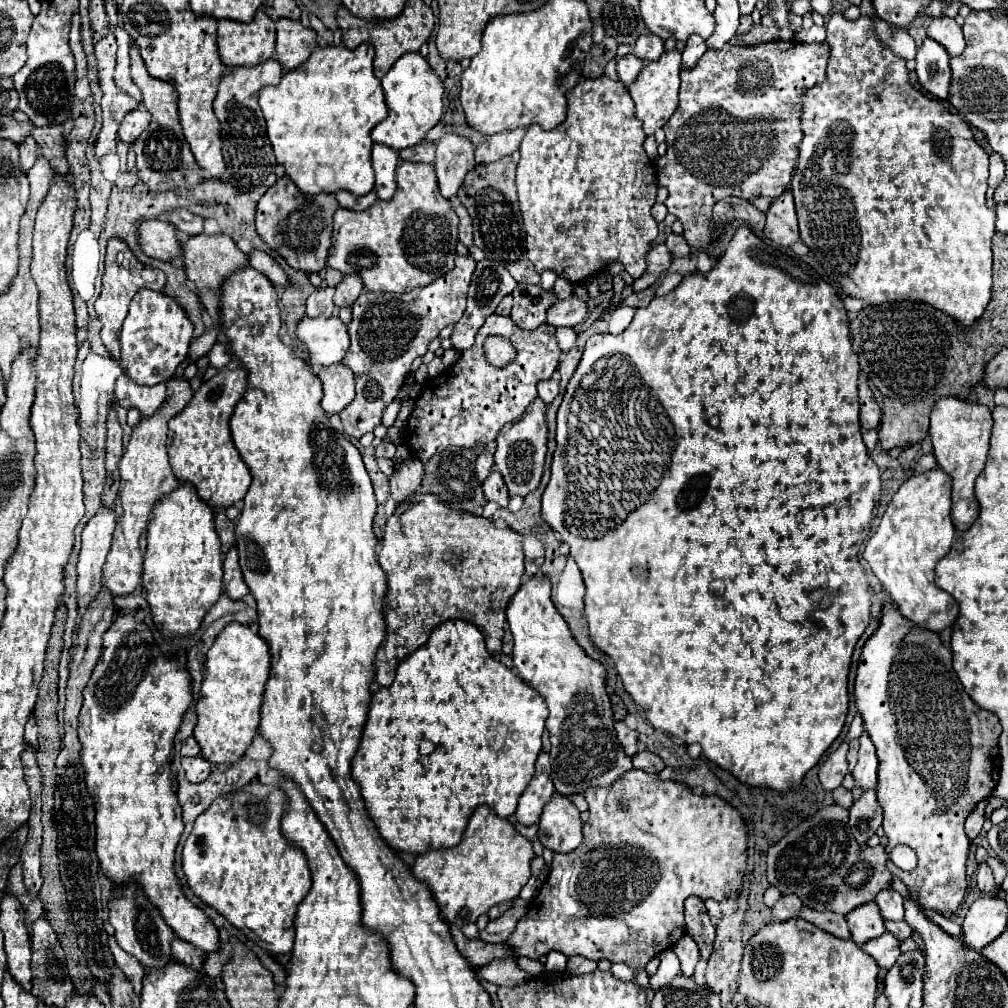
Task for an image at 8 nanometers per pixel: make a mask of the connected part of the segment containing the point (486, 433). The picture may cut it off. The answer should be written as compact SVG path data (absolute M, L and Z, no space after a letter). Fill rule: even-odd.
M492 314L478 330L474 346L462 352L452 368L422 384L422 392L404 430L404 440L414 456L418 456L422 462L428 462L434 454L448 446L474 448L478 440L488 440L486 448L476 458L476 478L484 482L494 466L498 432L504 424L522 416L526 406L538 396L536 384L540 380L548 380L558 366L560 348L554 332L556 328L550 324L542 324L536 330L522 330L508 316ZM488 336L502 336L514 346L516 358L508 366L494 368L486 360L482 344Z

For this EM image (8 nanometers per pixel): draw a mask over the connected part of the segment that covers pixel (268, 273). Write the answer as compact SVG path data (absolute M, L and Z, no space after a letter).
M252 248L250 254L248 254L248 262L250 262L252 268L262 272L272 284L280 284L280 286L288 284L288 276L282 272L282 268L266 252L262 252L258 248Z

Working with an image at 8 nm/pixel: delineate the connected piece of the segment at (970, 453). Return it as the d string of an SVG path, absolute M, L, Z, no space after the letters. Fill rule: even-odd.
M942 398L930 414L930 436L938 468L952 478L952 502L974 498L974 480L984 470L988 456L988 440L992 432L992 414L982 404L962 402L958 398Z

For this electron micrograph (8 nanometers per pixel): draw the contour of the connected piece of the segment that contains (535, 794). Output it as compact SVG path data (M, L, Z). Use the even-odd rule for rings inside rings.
M544 752L538 756L536 776L538 778L532 778L526 790L522 792L518 800L518 808L516 808L516 820L524 826L536 824L540 820L544 806L554 794L554 784L550 778L550 760L548 760L548 754Z

